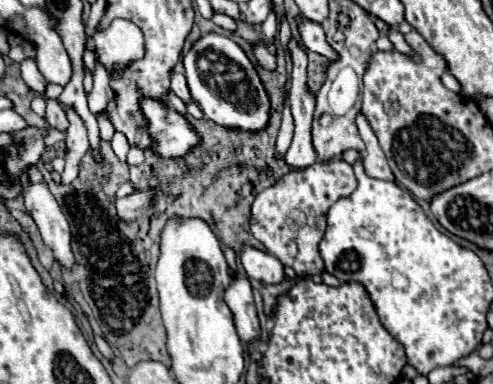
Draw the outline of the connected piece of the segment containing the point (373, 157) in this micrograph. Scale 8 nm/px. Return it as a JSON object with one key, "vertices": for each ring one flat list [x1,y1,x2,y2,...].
{"vertices":[[358,113,356,117,356,125,358,125,358,131,360,131,360,137,362,141,366,143,366,155,362,157,362,165,364,165,364,171,368,177,374,177,374,179,388,179,388,181,394,181,394,175,388,167,388,161,384,157,384,151,380,149,378,145,378,139,368,123,368,119]]}

